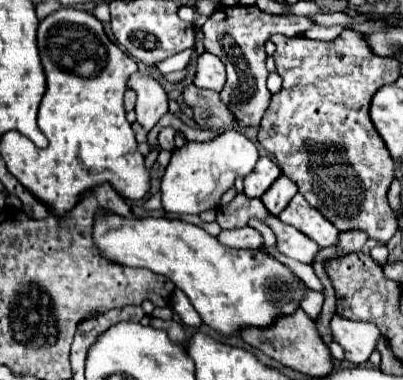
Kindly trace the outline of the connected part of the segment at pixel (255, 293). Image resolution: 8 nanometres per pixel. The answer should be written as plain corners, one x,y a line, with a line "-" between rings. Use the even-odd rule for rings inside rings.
100,209
94,215
92,241
108,261
166,275
188,295
202,321
222,335
232,335
246,325
268,327
276,317
294,313
302,299
294,273
278,259
260,251
224,247
202,227
182,219
118,217

